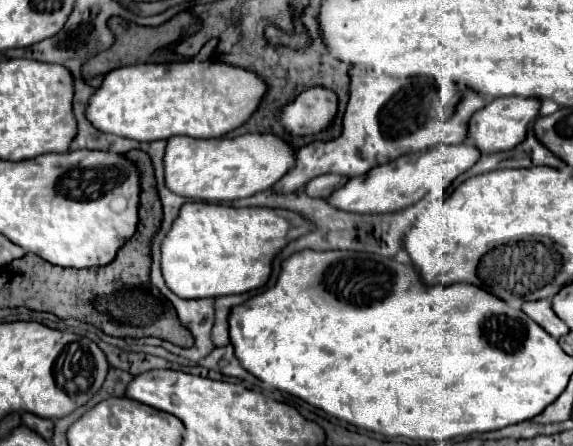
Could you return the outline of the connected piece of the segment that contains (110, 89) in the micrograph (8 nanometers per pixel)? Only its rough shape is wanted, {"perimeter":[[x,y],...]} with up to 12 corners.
{"perimeter":[[230,63],[110,71],[86,115],[136,141],[242,127],[266,81]]}

